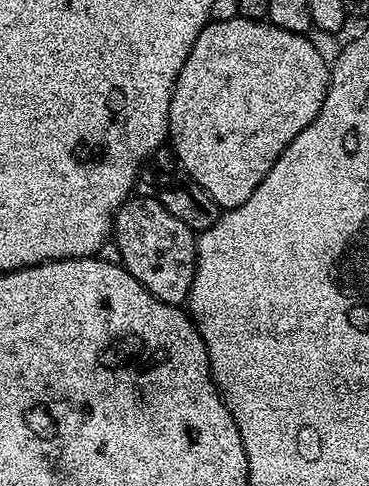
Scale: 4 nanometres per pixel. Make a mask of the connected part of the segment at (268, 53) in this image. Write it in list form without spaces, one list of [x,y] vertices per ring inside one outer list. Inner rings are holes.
[[[241,17],[232,21],[211,21],[202,30],[200,37],[196,37],[196,45],[192,49],[192,53],[188,53],[188,61],[184,61],[184,69],[180,69],[180,77],[176,77],[170,106],[168,143],[169,146],[174,146],[175,157],[178,158],[179,165],[186,170],[183,172],[192,181],[196,181],[196,185],[203,187],[204,193],[208,193],[212,197],[212,201],[216,201],[219,209],[244,205],[244,201],[248,201],[248,197],[252,197],[252,193],[256,193],[256,185],[260,185],[260,181],[264,181],[264,177],[268,177],[268,169],[272,169],[272,165],[276,165],[280,153],[284,153],[286,146],[301,131],[308,129],[308,125],[312,125],[316,113],[320,113],[320,105],[324,105],[324,97],[328,93],[331,64],[328,59],[326,63],[321,49],[312,40],[306,38],[310,37],[305,34],[297,35],[288,29],[280,29],[275,23],[269,21]]]

